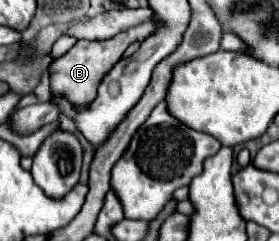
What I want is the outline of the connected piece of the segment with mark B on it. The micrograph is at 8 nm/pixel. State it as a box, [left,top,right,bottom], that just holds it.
[48,21,156,107]

